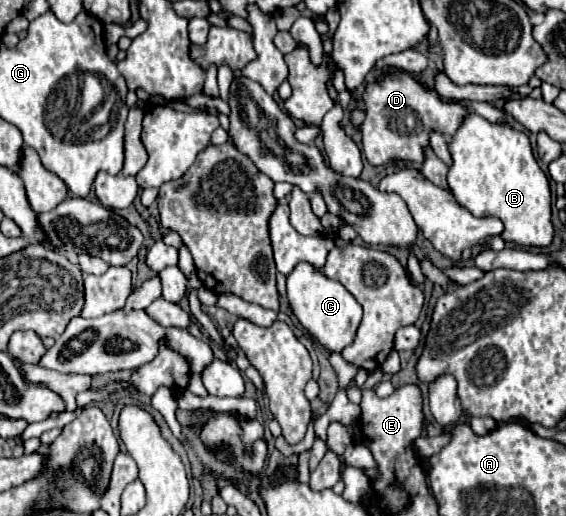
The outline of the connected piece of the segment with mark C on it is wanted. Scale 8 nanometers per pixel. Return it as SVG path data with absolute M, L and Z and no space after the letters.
M299 262L287 276L287 300L301 326L329 352L341 352L353 342L363 310L341 282L325 278L325 274L321 270L313 270L309 262Z

